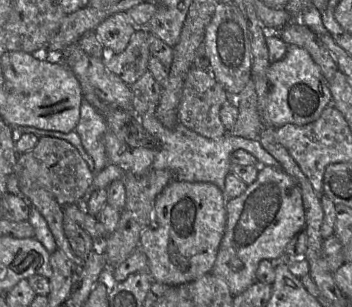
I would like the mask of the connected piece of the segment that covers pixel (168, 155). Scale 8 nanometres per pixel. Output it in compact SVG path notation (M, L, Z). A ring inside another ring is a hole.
M145 113L139 117L145 131L157 140L155 158L152 169L169 170L176 181L209 182L215 184L225 194L225 178L231 172L233 164L230 156L233 152L243 149L252 154L258 166L281 167L278 161L263 148L258 140L246 139L241 136L225 134L217 139L199 135L179 122L174 129L165 127L154 113Z

